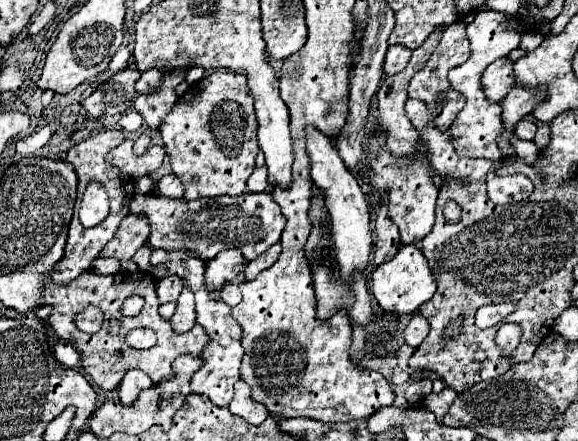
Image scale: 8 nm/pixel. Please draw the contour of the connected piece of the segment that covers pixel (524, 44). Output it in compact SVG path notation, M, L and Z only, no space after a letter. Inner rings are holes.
M525 33L521 39L521 49L525 51L533 51L535 47L539 47L543 43L543 35L541 33Z

